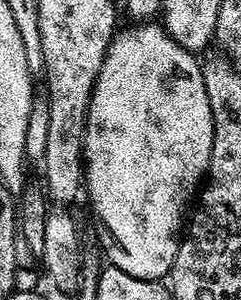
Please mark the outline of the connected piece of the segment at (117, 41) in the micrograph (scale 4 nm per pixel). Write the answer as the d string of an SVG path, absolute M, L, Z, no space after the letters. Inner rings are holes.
M148 21L142 25L131 25L129 27L131 28L128 31L120 30L108 45L104 63L100 67L95 87L92 89L88 107L86 144L83 149L85 191L91 194L91 211L95 214L96 221L99 222L99 239L103 242L104 253L107 254L106 262L110 266L124 270L130 277L159 281L171 274L171 266L177 257L177 249L181 242L181 232L185 227L185 215L183 219L182 211L186 209L187 202L190 199L192 202L193 196L200 190L207 169L211 165L213 129L215 126L213 125L213 113L209 105L209 93L205 93L205 81L203 80L203 68L200 60L192 52L177 45L167 28L158 22Z

